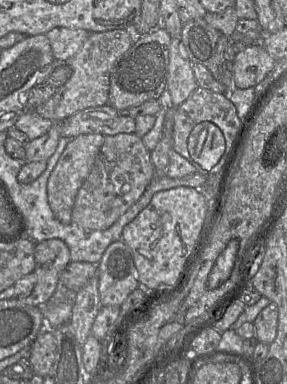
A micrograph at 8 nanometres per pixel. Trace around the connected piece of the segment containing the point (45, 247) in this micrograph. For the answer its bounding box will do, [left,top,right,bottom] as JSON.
[19,238,70,306]

